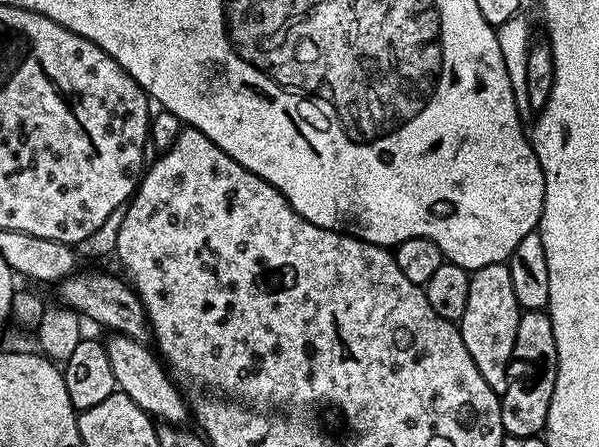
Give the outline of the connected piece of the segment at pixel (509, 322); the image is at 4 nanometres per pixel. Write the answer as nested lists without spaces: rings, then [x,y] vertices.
[[[507,264],[487,265],[471,274],[470,295],[466,295],[466,311],[458,328],[462,343],[466,343],[466,351],[470,351],[470,359],[474,359],[482,379],[499,394],[508,386],[508,367],[512,363],[514,335],[518,335],[521,312],[518,299],[514,299],[514,283],[510,280]]]

